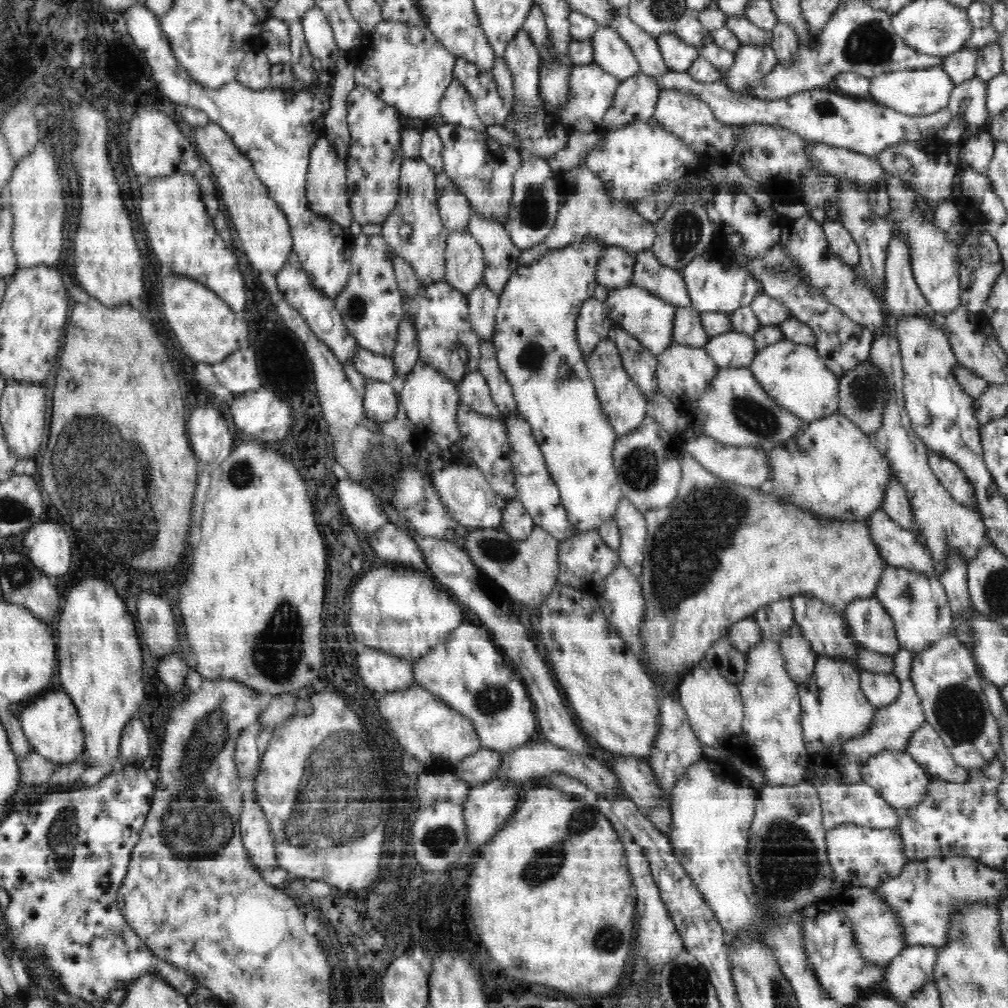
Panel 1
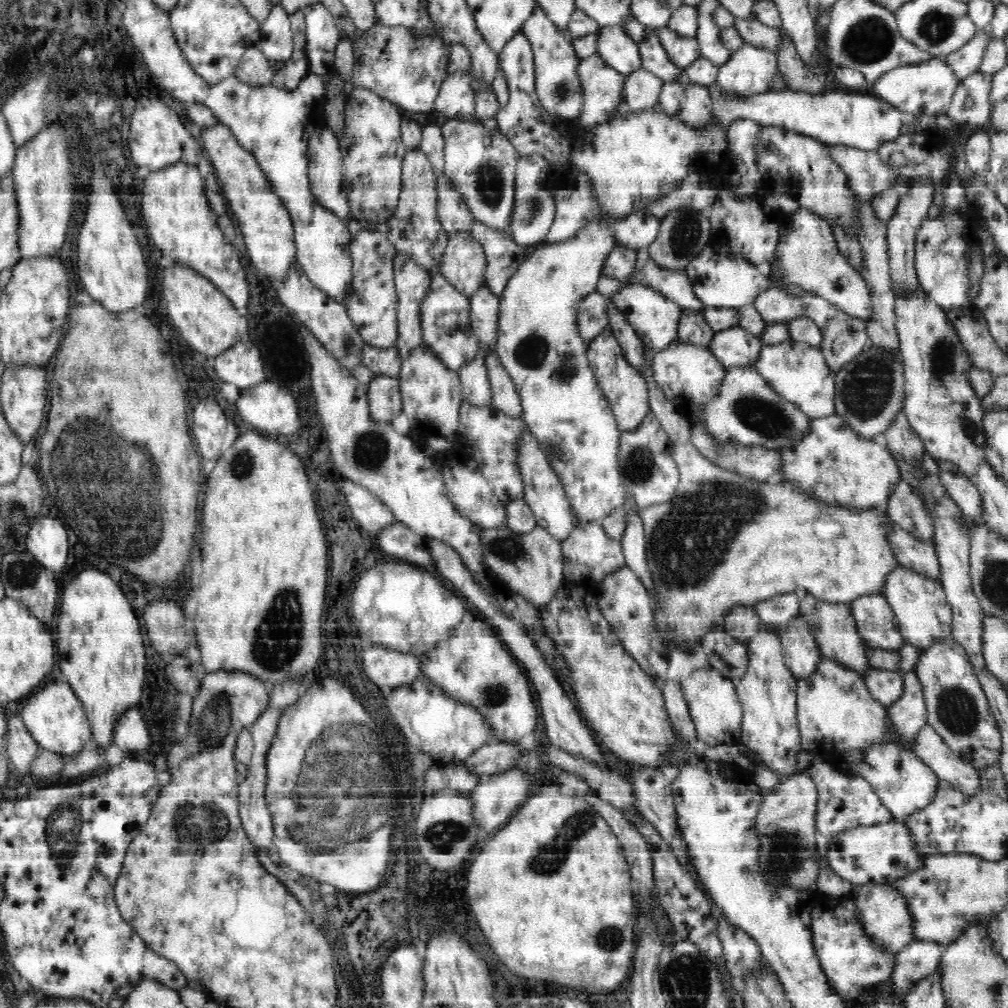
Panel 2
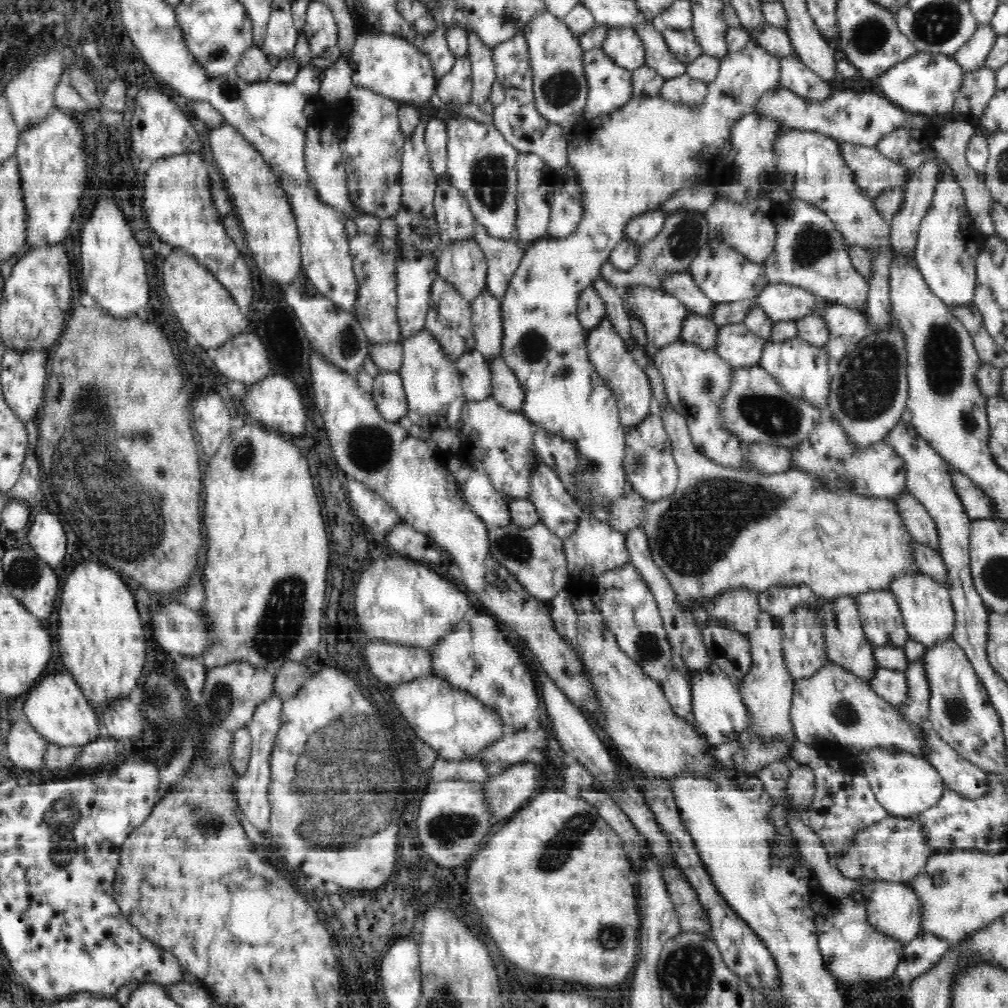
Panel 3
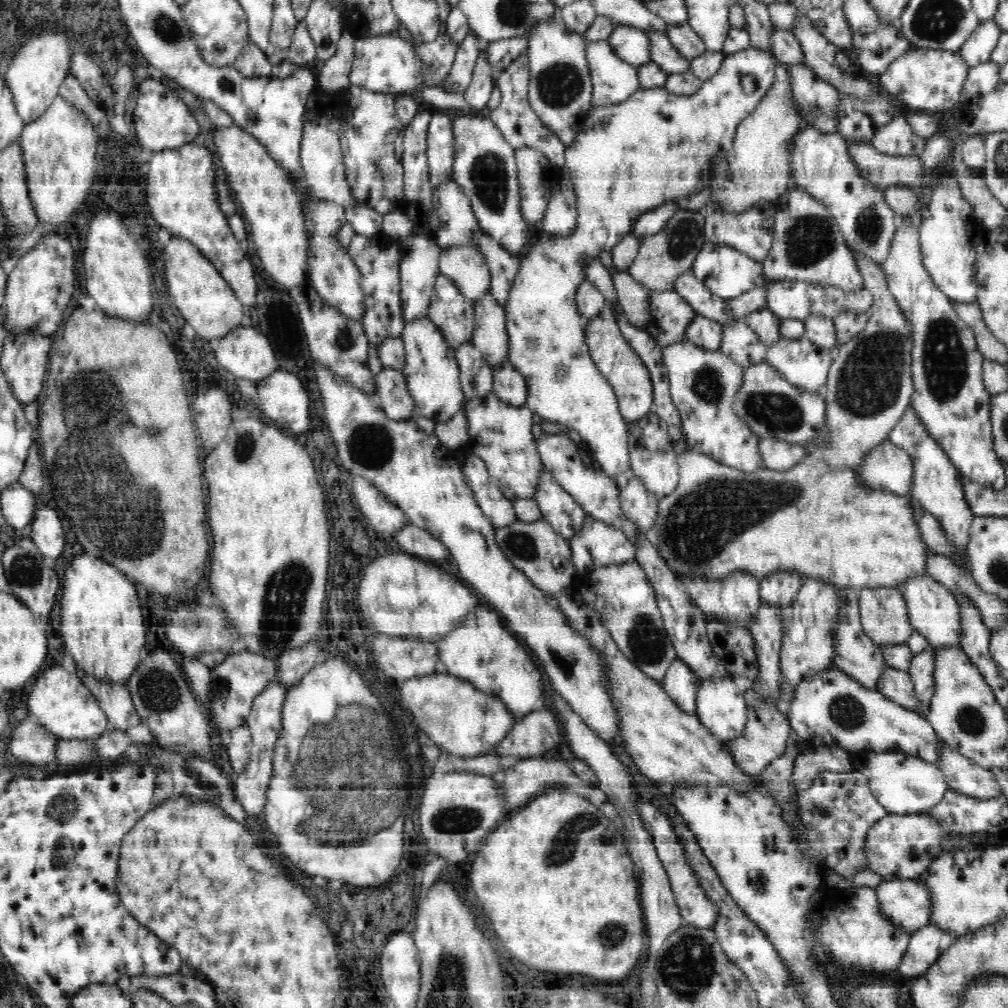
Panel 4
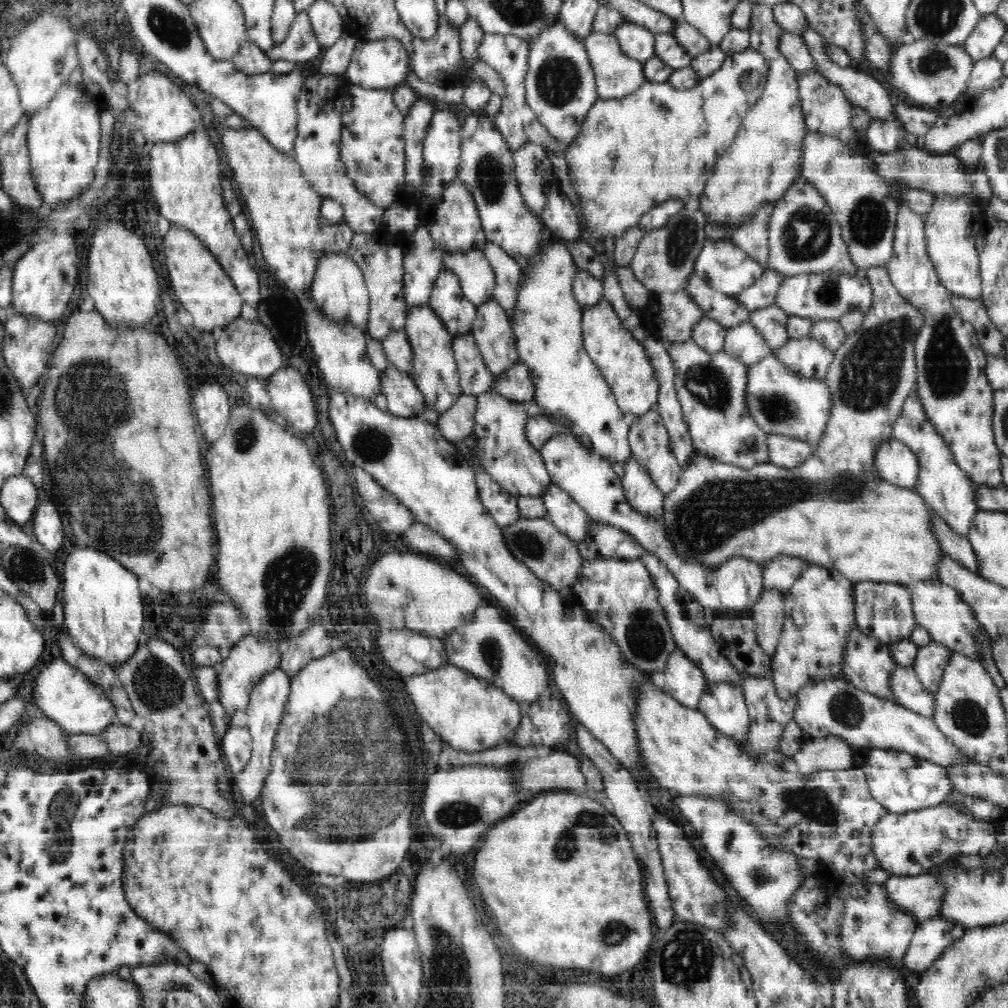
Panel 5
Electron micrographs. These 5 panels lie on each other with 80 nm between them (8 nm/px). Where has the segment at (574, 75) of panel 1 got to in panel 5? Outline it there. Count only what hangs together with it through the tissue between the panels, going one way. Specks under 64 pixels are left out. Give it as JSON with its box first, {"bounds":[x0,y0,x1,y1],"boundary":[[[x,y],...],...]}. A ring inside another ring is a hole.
{"bounds":[583,33,647,101],"boundary":[[[591,33],[586,39],[583,39],[583,42],[585,43],[591,68],[594,71],[597,94],[601,101],[628,97],[647,82],[643,63],[626,57],[613,34],[599,35],[598,33]]]}

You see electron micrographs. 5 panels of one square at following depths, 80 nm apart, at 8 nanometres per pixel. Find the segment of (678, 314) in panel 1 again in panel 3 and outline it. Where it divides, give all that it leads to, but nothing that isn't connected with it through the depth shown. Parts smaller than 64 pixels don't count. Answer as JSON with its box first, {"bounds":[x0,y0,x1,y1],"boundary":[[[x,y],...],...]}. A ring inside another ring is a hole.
{"bounds":[681,313,718,350],"boundary":[[[690,313],[682,324],[681,340],[706,350],[715,349],[718,330],[712,318]]]}

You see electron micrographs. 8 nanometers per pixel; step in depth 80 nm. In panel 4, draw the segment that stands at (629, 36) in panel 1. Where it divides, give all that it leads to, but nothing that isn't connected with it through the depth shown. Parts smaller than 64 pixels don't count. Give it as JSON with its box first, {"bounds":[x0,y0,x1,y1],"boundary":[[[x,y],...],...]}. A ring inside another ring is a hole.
{"bounds":[645,29,689,74],"boundary":[[[651,29],[645,31],[650,40],[651,62],[660,66],[661,71],[676,74],[689,70],[689,62],[673,49],[672,42],[669,41],[665,33]]]}

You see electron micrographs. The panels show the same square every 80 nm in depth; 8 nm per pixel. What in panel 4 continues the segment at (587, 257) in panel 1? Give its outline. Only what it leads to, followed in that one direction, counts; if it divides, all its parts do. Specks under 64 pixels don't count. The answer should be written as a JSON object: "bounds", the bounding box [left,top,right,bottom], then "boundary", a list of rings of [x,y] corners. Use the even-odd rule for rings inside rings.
{"bounds":[504,47,779,480],"boundary":[[[749,47],[726,55],[720,70],[704,81],[700,90],[692,96],[677,96],[664,87],[639,89],[619,105],[591,109],[582,132],[565,150],[564,176],[573,184],[577,198],[576,228],[567,237],[556,236],[554,240],[538,241],[519,255],[520,270],[504,308],[508,363],[524,376],[528,387],[525,408],[538,412],[544,420],[576,430],[596,454],[594,460],[600,462],[599,468],[607,480],[614,478],[618,472],[629,473],[629,423],[621,416],[614,389],[597,369],[586,344],[585,321],[576,303],[578,288],[586,281],[583,262],[586,255],[596,257],[599,252],[610,252],[620,238],[632,231],[642,213],[666,201],[701,192],[709,184],[712,166],[724,162],[729,156],[741,120],[760,104],[777,81],[778,68],[779,63],[771,53]]]}

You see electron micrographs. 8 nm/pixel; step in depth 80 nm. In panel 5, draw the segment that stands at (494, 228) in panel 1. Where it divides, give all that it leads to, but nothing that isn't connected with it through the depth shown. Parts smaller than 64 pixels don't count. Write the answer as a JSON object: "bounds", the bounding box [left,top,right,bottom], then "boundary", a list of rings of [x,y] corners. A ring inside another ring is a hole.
{"bounds":[483,242,523,318],"boundary":[[[488,242],[483,252],[492,265],[492,272],[496,277],[492,300],[502,306],[509,318],[512,318],[514,307],[517,306],[516,296],[520,290],[520,280],[523,276],[521,262],[493,242]]]}

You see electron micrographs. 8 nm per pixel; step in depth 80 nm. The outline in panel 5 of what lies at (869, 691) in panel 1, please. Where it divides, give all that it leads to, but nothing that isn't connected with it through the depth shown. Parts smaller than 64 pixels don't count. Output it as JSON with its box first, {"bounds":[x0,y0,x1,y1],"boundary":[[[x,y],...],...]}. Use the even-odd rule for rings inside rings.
{"bounds":[890,665,936,719],"boundary":[[[897,665],[896,670],[892,672],[890,685],[894,691],[894,700],[898,704],[932,719],[933,707],[936,706],[934,693],[925,692],[924,688],[921,688],[920,679],[912,666]]]}

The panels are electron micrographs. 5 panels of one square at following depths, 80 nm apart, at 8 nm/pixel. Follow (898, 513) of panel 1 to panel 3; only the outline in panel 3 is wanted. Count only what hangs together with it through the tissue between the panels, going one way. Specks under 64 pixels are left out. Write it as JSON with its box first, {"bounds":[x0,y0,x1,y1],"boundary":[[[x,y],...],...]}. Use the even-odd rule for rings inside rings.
{"bounds":[893,488,940,550],"boundary":[[[904,488],[904,493],[893,499],[893,502],[897,505],[907,532],[910,532],[914,542],[926,544],[937,550],[940,538],[937,534],[936,524],[919,500]]]}

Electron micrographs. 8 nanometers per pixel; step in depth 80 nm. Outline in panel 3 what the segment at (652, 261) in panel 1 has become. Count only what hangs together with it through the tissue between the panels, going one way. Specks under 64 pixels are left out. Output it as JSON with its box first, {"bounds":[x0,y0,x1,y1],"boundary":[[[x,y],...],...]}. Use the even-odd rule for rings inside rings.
{"bounds":[661,271,715,317],"boundary":[[[687,271],[670,273],[662,280],[661,288],[676,296],[691,314],[710,317],[715,310],[715,305],[704,296]]]}

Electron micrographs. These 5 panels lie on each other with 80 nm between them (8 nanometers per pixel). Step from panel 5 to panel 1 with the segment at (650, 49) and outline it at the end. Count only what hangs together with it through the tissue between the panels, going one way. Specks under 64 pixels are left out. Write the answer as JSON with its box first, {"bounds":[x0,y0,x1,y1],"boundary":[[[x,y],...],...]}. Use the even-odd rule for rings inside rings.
{"bounds":[591,27,640,81],"boundary":[[[600,27],[591,40],[593,62],[617,81],[627,81],[640,72],[634,52],[629,50],[620,34],[616,34],[612,28]]]}

